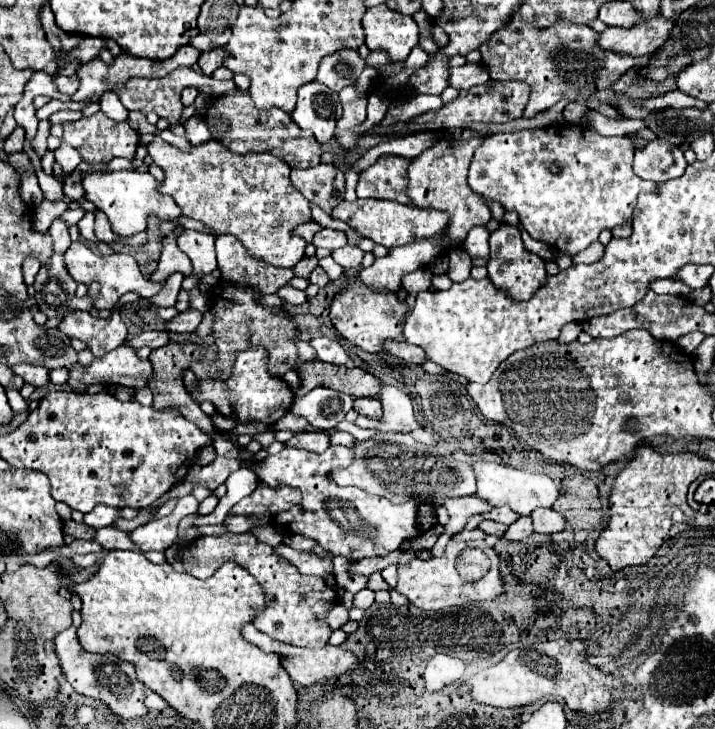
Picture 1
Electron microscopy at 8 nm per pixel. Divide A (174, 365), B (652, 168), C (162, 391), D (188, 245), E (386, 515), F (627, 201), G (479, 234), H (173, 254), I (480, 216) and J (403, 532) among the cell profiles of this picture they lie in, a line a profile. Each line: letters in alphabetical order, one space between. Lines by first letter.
A C
B
D
E J
F
G
H
I

